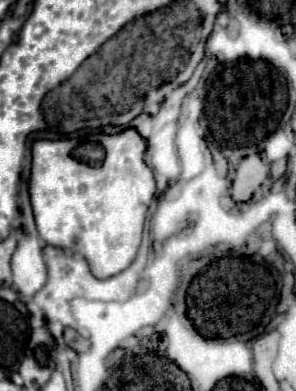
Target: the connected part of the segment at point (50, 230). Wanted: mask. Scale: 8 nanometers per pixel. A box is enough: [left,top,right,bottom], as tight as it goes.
[29,127,155,279]

